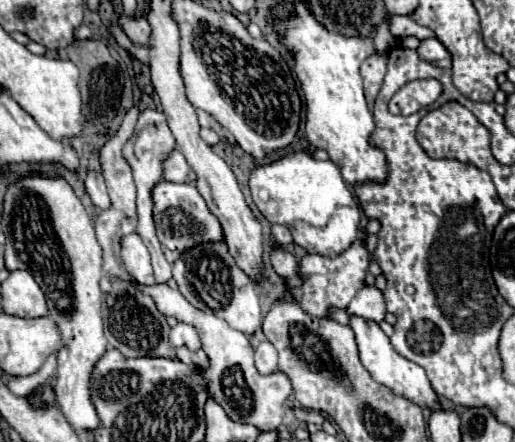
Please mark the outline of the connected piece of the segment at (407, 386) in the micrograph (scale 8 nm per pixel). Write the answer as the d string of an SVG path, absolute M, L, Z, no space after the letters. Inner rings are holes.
M350 317L350 327L352 327L354 335L356 335L356 343L358 343L358 349L360 349L360 361L362 361L362 365L370 371L370 375L372 375L378 383L386 385L386 387L392 389L396 395L406 397L406 399L410 399L412 403L420 405L420 407L428 407L428 409L432 409L432 411L442 409L442 405L440 405L440 401L438 401L438 395L436 395L434 389L430 387L430 381L428 381L428 377L426 377L426 371L424 371L420 365L416 365L416 363L404 359L402 355L398 355L398 353L394 351L392 343L390 343L390 339L388 339L388 337L384 335L384 331L378 327L378 323L366 321L366 319L362 319L362 317Z

